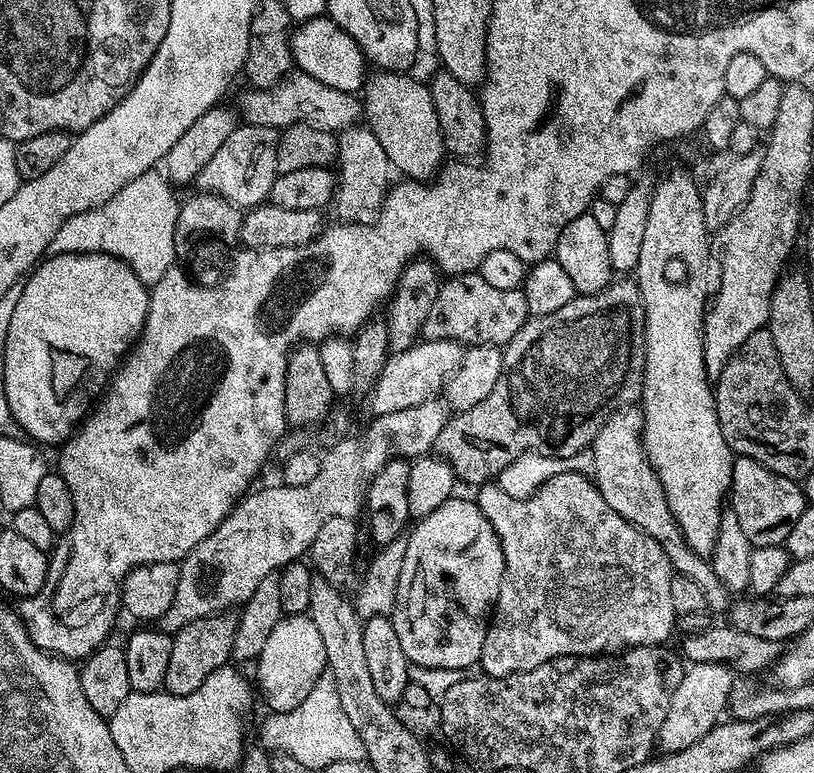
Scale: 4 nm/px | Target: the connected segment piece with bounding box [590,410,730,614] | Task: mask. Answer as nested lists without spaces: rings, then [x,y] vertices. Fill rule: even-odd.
[[[643,411],[612,412],[590,445],[590,451],[594,454],[591,479],[602,494],[602,498],[606,498],[606,506],[610,506],[610,510],[618,510],[618,514],[626,518],[626,522],[630,522],[660,544],[666,558],[672,563],[673,573],[694,578],[694,582],[698,582],[702,595],[706,598],[709,613],[727,613],[730,607],[728,588],[722,586],[722,582],[718,582],[718,574],[714,574],[711,563],[705,557],[694,554],[690,546],[686,546],[678,522],[674,522],[674,514],[670,514],[670,506],[666,506],[666,494],[662,490],[662,482],[658,482],[644,453],[643,430]]]

